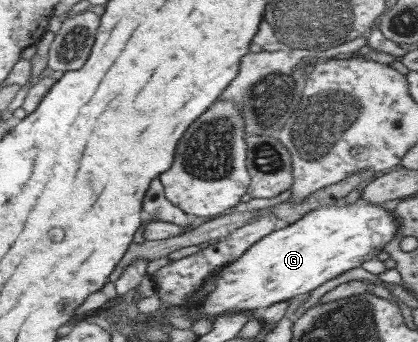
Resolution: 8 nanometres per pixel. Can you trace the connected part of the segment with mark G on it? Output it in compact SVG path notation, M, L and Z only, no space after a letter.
M360 197L355 203L340 202L337 205L318 207L285 228L274 230L261 238L236 262L226 265L221 272L212 277L208 295L196 308L196 316L222 316L252 310L260 313L268 306L283 300L291 300L302 294L311 293L329 280L344 274L363 262L374 259L382 252L382 247L390 242L400 230L401 221L392 211L393 205L374 204Z

